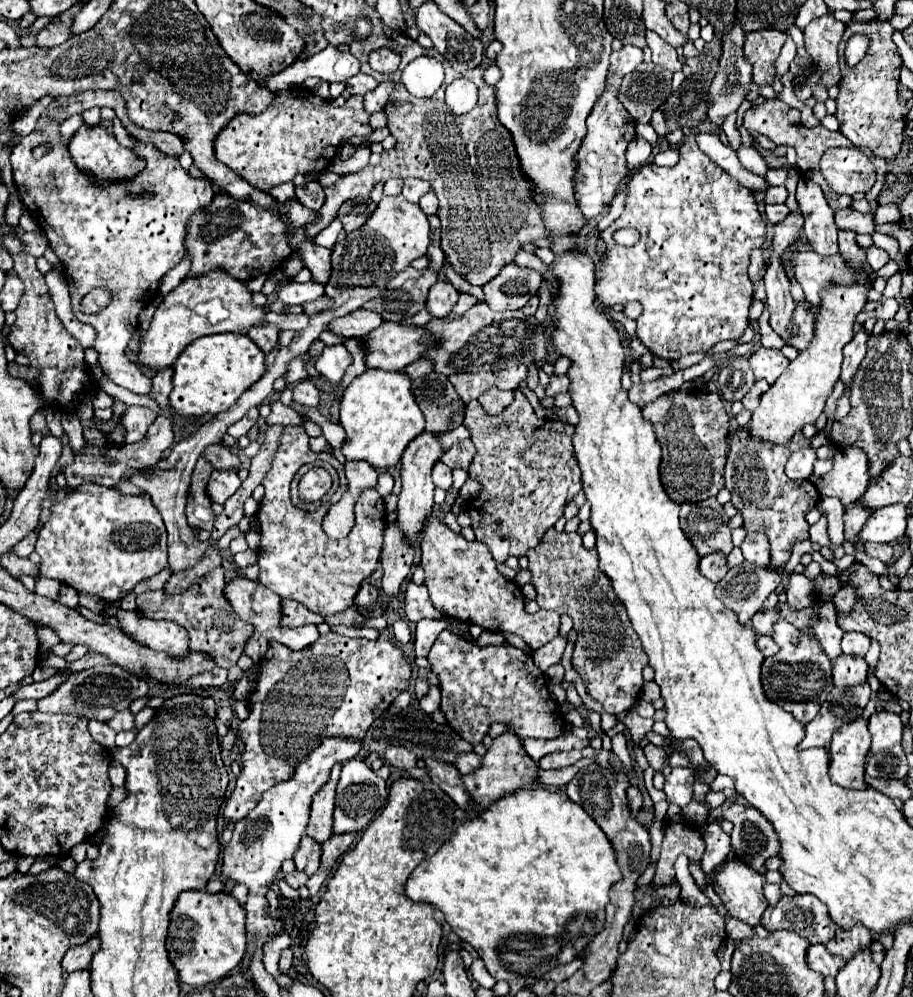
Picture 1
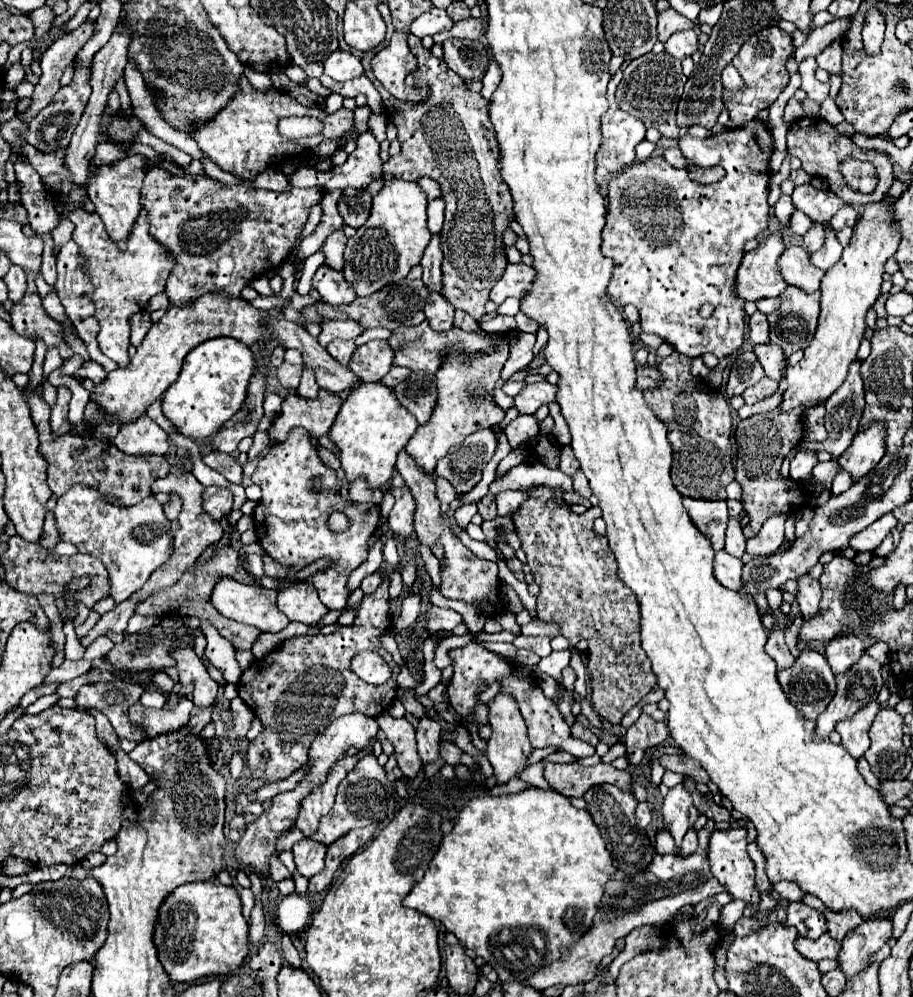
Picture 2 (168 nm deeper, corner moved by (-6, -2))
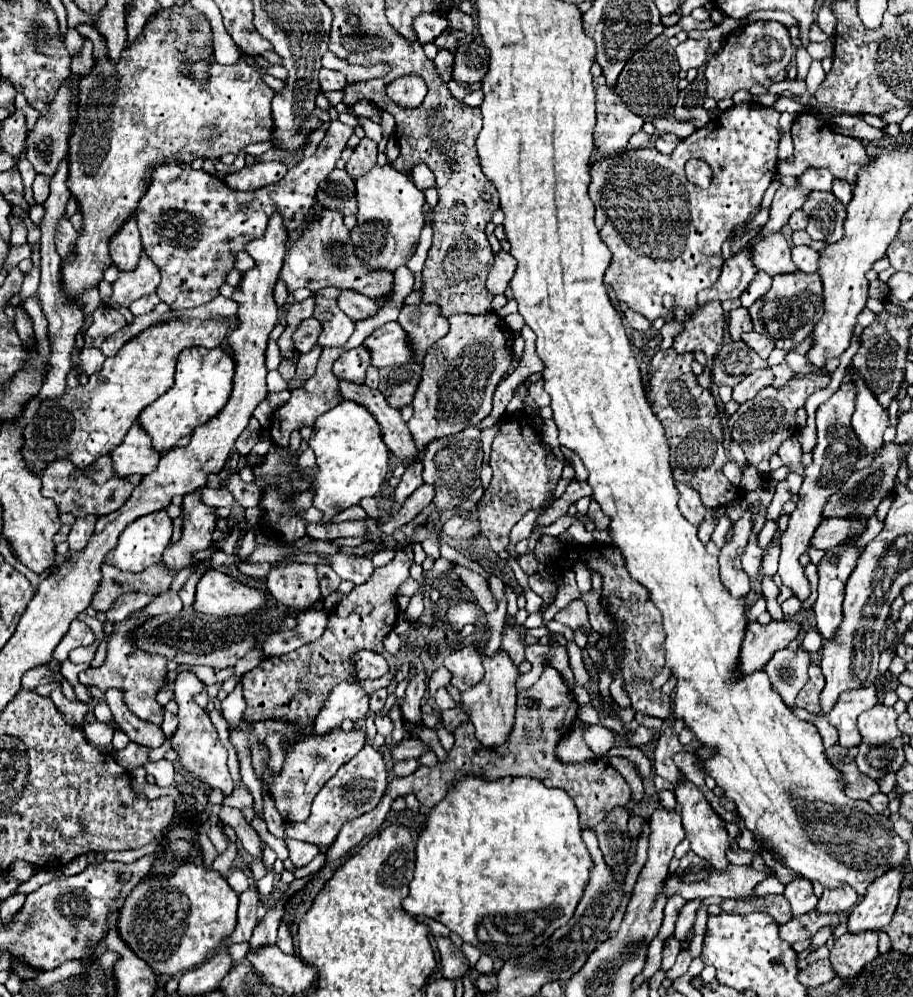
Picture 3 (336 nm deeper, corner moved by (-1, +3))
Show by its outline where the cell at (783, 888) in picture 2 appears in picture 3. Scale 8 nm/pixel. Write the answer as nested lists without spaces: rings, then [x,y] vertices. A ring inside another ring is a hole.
[[[793,879],[785,885],[785,893],[787,901],[791,903],[793,915],[805,915],[807,911],[813,911],[813,907],[817,905],[817,897],[813,893],[813,887],[809,881],[805,879]]]

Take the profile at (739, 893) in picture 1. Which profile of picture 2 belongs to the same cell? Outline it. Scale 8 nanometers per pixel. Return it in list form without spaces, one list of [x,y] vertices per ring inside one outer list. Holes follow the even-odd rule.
[[[730,828],[730,830],[714,830],[710,834],[710,846],[708,846],[708,860],[710,870],[718,878],[720,884],[728,888],[728,894],[732,898],[744,900],[748,906],[758,906],[760,892],[754,888],[754,864],[746,850],[746,830],[744,828]]]

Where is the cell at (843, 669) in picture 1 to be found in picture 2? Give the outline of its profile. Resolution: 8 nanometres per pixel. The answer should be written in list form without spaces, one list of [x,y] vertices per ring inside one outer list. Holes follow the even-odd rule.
[[[856,634],[836,636],[836,640],[830,640],[826,646],[826,660],[834,674],[842,674],[858,662],[858,656],[862,656],[862,652],[864,642]]]

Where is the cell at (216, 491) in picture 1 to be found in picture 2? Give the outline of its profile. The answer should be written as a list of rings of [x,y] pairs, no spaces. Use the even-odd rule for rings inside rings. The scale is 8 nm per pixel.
[[[210,486],[202,492],[202,508],[216,522],[220,522],[224,516],[228,516],[232,512],[232,494],[224,488]]]

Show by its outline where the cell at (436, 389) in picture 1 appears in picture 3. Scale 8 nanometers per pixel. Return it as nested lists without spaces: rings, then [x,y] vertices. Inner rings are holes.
[[[407,363],[401,367],[385,367],[379,369],[381,383],[379,391],[385,395],[385,401],[393,409],[403,409],[413,403],[413,395],[421,381],[421,365],[419,363]]]

